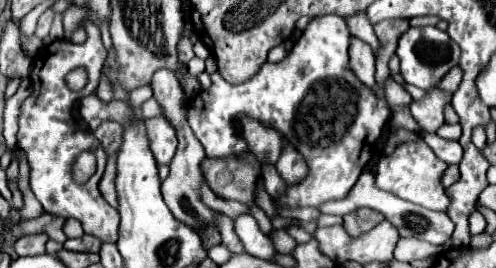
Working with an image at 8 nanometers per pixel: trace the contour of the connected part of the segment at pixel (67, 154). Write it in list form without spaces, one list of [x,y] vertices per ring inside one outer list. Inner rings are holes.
[[[84,21],[82,27],[88,33],[88,39],[82,45],[76,45],[68,39],[54,41],[46,45],[34,63],[32,69],[32,85],[30,85],[30,97],[22,105],[22,115],[20,115],[20,129],[18,129],[18,147],[26,153],[26,161],[30,165],[30,189],[34,191],[36,199],[42,203],[44,211],[64,217],[64,219],[78,219],[88,235],[98,237],[100,241],[116,241],[118,239],[118,223],[120,217],[114,207],[106,203],[106,199],[98,191],[98,183],[102,179],[104,167],[106,167],[106,153],[102,147],[98,147],[96,137],[86,131],[86,129],[76,129],[72,131],[72,103],[78,101],[80,97],[94,95],[98,91],[100,83],[100,71],[104,63],[104,45],[100,41],[100,29],[92,25],[92,21]],[[76,67],[86,67],[88,71],[88,85],[80,91],[74,93],[68,89],[66,75],[76,69]],[[82,151],[92,151],[98,161],[96,173],[86,181],[86,183],[76,183],[72,179],[72,165],[74,159]]]

